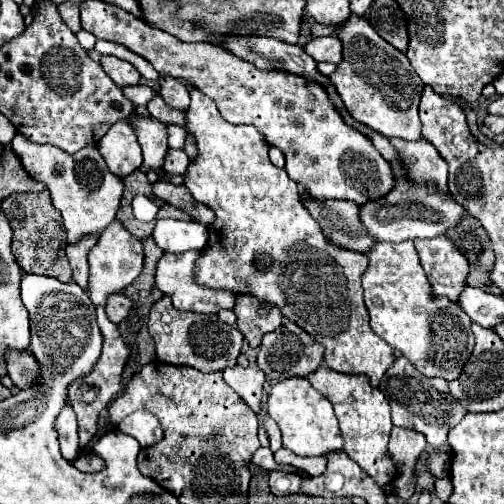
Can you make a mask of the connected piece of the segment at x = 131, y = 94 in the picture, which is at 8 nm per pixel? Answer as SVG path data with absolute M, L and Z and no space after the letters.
M134 85L134 87L124 87L122 89L124 95L134 103L134 105L146 105L154 95L156 91L150 89L150 87L144 87L144 85Z

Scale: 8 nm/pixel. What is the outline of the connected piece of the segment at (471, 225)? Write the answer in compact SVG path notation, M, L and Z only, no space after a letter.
M468 215L464 217L464 221L460 221L460 225L456 225L456 229L448 229L446 235L470 263L468 285L492 295L500 295L502 291L490 281L490 271L494 267L494 251L488 233L480 225L480 221Z

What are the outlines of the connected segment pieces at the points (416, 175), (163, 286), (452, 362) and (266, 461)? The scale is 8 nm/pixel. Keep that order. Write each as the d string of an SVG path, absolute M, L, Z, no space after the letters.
M394 137L390 141L400 151L402 161L408 169L408 177L412 177L412 181L416 181L416 185L426 183L426 185L436 185L438 189L448 189L446 187L448 165L426 139L406 143L406 141L400 141Z
M184 251L184 253L164 253L156 267L156 287L172 297L172 303L178 311L196 311L196 313L210 313L216 315L222 309L234 309L236 293L224 289L210 289L196 283L194 265L200 259L200 251Z
M412 241L376 243L368 259L370 265L362 275L362 289L374 333L400 351L420 373L454 381L474 349L468 315L446 297L432 297Z
M260 447L253 455L252 463L260 466L264 470L278 470L285 473L297 473L300 471L291 465L277 464L274 460L273 452L269 447Z

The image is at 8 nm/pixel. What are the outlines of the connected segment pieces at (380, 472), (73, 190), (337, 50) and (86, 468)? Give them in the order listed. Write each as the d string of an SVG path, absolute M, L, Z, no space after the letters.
M320 367L318 371L308 375L308 381L316 391L320 391L336 411L340 421L340 431L344 435L344 453L356 461L378 485L388 485L396 477L396 467L388 457L384 457L384 449L388 445L388 433L392 429L390 421L390 405L380 389L372 389L368 385L368 377L348 377L336 373L328 367Z
M16 135L12 139L12 151L18 153L24 169L42 181L52 197L52 205L62 213L64 227L68 229L68 243L76 243L88 233L102 233L110 221L114 221L120 207L124 181L108 171L104 159L96 147L80 149L80 153L68 155L52 145L38 145L26 137Z
M336 35L312 39L306 45L306 53L314 57L314 61L328 61L338 65L342 61L342 43Z
M80 453L78 459L74 461L74 467L84 473L96 473L104 467L104 461L96 453Z

